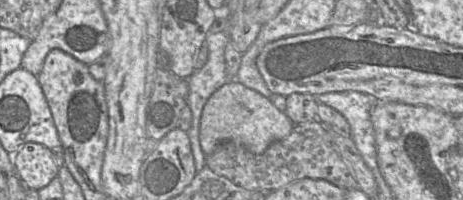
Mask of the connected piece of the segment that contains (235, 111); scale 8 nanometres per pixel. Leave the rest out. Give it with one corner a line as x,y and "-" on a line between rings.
231,79
205,103
200,119
199,140
205,156
224,141
236,142
254,154
261,154
273,142
287,137
293,127
286,113
278,110
267,97

